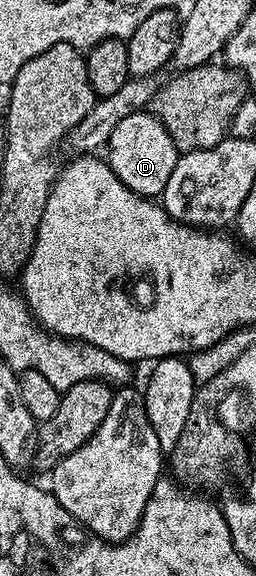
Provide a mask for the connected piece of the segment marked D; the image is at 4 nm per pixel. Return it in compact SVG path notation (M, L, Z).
M151 111L126 115L126 119L122 119L114 131L110 131L106 146L106 160L114 175L118 175L118 179L122 179L130 191L149 199L159 198L163 194L180 154L181 150L176 148L174 139L170 139L166 127Z

